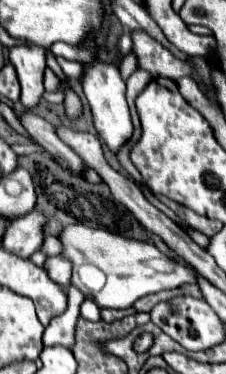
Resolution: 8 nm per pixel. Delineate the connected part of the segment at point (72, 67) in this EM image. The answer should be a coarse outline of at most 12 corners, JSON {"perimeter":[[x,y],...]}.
{"perimeter":[[56,58],[68,80],[78,80],[84,66],[66,58]]}

